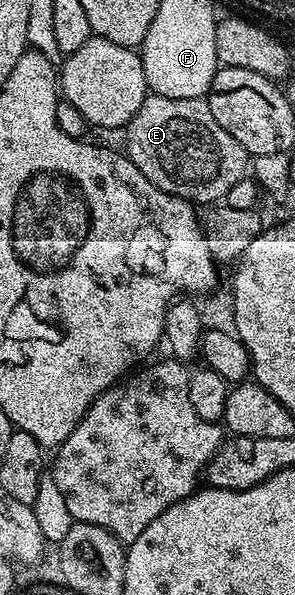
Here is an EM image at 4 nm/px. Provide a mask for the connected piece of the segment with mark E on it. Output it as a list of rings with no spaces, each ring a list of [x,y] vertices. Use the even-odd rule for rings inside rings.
[[[149,94],[142,102],[138,114],[134,114],[132,121],[126,125],[127,132],[126,155],[134,162],[134,166],[138,166],[138,170],[142,170],[142,174],[146,174],[146,178],[154,182],[154,186],[158,186],[171,196],[191,200],[196,206],[201,206],[200,204],[212,206],[223,201],[230,188],[244,178],[250,168],[248,153],[237,140],[226,134],[226,130],[222,130],[222,126],[218,126],[218,122],[214,122],[214,114],[210,114],[210,106],[204,98],[187,100]]]

